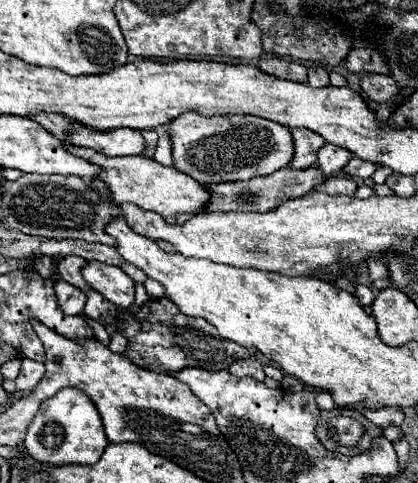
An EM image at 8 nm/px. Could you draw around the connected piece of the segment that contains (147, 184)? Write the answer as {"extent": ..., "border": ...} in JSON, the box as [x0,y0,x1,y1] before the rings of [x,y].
{"extent":[63,144,207,218],"border":[[[63,144],[63,146],[65,146],[67,152],[79,156],[79,158],[91,162],[91,164],[101,166],[101,172],[99,172],[97,178],[107,184],[109,198],[113,202],[131,202],[131,204],[137,204],[143,210],[157,212],[163,218],[175,218],[183,212],[201,212],[207,204],[207,190],[197,180],[179,172],[173,166],[163,166],[163,164],[151,160],[151,158],[145,158],[145,156],[109,158],[109,156],[103,156],[95,150],[81,148],[81,146],[75,146],[75,144]]]}

